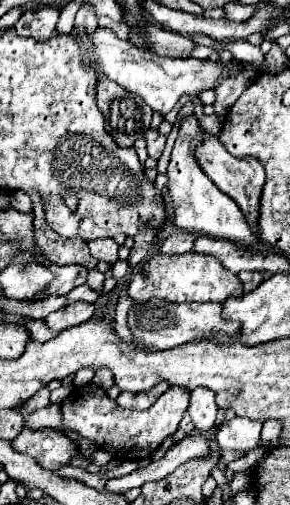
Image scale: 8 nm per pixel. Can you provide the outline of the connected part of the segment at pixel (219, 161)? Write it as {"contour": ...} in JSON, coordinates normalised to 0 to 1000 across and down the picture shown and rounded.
{"contour":[[[703,263],[697,283],[676,291],[669,311],[690,327],[690,335],[731,354],[731,362],[772,378],[786,390],[800,390],[821,410],[834,414],[848,438],[869,446],[869,453],[883,457],[883,430],[890,430],[890,398],[903,386],[903,366],[910,366],[910,335],[890,323],[890,315],[876,311],[807,311],[779,299],[779,291],[759,283],[759,275],[731,263]]]}

